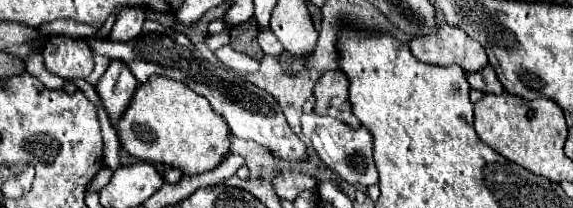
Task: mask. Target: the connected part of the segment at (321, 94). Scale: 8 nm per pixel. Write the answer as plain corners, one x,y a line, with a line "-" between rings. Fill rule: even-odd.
337,69
337,71
323,73
313,89
313,95
317,99
315,113
337,117
357,129
361,121
351,113
351,103
347,101
347,87
349,81
343,71

